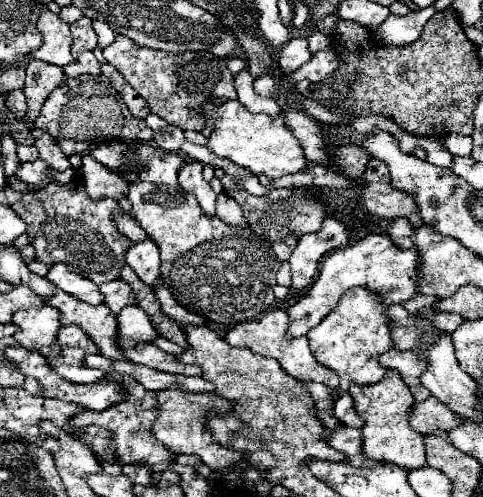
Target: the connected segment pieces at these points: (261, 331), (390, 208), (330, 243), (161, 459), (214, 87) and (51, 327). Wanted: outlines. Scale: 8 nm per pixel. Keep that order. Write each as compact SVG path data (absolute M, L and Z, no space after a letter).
M275 310L264 314L264 317L236 325L226 335L226 341L232 347L248 347L248 349L252 349L252 353L260 353L264 357L276 359L282 365L282 369L286 373L290 373L292 377L296 377L296 379L302 379L302 381L320 381L320 383L328 383L330 381L330 385L328 384L328 386L331 389L337 388L339 379L336 373L332 373L328 367L324 367L322 363L318 363L314 359L314 355L310 353L310 347L308 347L308 337L298 337L298 339L288 337L286 335L288 325L289 317L287 313L283 310Z
M370 159L364 173L364 203L370 213L386 219L406 217L414 227L422 227L418 205L412 193L400 191L390 185L388 165L380 159Z
M328 217L318 233L300 237L298 247L290 257L292 265L292 289L300 291L312 285L320 259L334 249L348 245L348 229L334 217Z
M108 375L106 379L120 379L120 383L124 383L124 387L128 389L128 395L130 399L128 401L122 401L118 405L112 405L104 411L84 411L80 415L76 415L72 421L70 421L70 427L72 429L78 429L78 427L88 427L88 425L100 425L104 429L108 429L112 435L110 435L110 443L116 447L116 455L122 463L136 463L136 461L144 461L148 463L156 473L162 473L166 471L174 459L176 459L176 453L172 453L168 447L160 445L160 441L156 441L154 433L152 433L152 427L154 427L154 421L158 417L158 411L156 411L156 393L154 391L146 391L138 381L134 381L130 375Z
M116 35L114 43L104 49L106 61L122 73L126 83L142 95L150 111L160 115L162 119L174 123L180 129L192 129L192 131L202 131L204 129L204 115L198 111L206 101L212 99L234 99L234 75L226 67L226 59L216 57L212 53L182 53L182 55L172 55L148 47L136 45L132 39Z
M42 305L42 307L28 307L28 309L20 309L14 315L14 323L22 329L18 333L14 333L14 339L30 349L30 351L38 351L44 357L58 357L60 355L60 345L56 335L60 331L60 311L50 307L50 305Z

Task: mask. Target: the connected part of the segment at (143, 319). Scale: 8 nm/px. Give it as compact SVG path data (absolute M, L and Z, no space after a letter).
M138 305L124 307L122 313L118 315L118 329L120 329L120 341L118 345L122 349L132 349L134 345L154 341L160 333L150 321L148 313L140 309Z

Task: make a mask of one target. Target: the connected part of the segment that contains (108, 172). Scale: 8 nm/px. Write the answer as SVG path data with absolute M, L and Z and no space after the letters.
M88 153L82 155L82 179L86 183L86 193L92 199L120 199L128 193L128 183L120 175L120 171L108 169Z

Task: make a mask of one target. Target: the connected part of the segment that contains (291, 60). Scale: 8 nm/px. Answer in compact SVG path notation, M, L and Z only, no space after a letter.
M302 37L290 39L288 43L282 45L282 51L278 51L278 63L282 65L282 71L286 71L286 73L294 73L310 57L312 57L312 53L308 51L308 43Z

